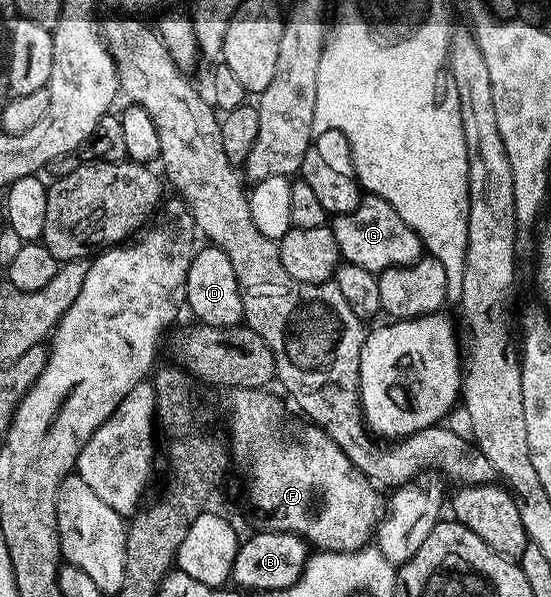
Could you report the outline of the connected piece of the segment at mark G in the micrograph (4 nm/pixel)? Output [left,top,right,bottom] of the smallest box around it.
[330,198,422,273]

